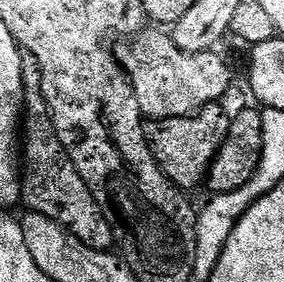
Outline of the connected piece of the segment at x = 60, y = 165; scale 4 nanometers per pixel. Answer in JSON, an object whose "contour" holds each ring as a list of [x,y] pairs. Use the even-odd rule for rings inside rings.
{"contour":[[[24,52],[23,57],[24,108],[26,109],[22,116],[22,179],[20,182],[20,195],[23,207],[29,212],[37,212],[54,222],[58,222],[58,226],[62,226],[67,232],[74,234],[74,238],[78,238],[86,246],[90,246],[99,252],[109,251],[114,244],[110,222],[106,222],[106,214],[102,214],[94,194],[90,194],[86,182],[82,182],[82,174],[78,174],[70,154],[66,154],[62,142],[56,136],[54,122],[48,112],[48,103],[42,94],[42,74],[40,73],[40,66],[36,62],[36,56],[29,52]]]}

